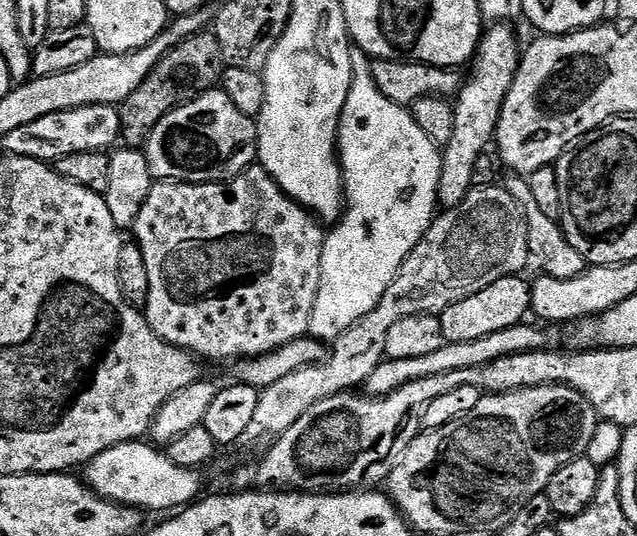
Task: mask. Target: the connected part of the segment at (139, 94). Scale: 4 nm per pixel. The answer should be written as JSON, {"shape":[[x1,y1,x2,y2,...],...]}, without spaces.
{"shape":[[213,32,195,34,174,46,155,65,153,72,149,72,147,79,121,103,122,141,131,148,142,147,153,128,157,128,157,124,166,114,201,97,208,90,216,89,220,85,224,69,221,44]]}

